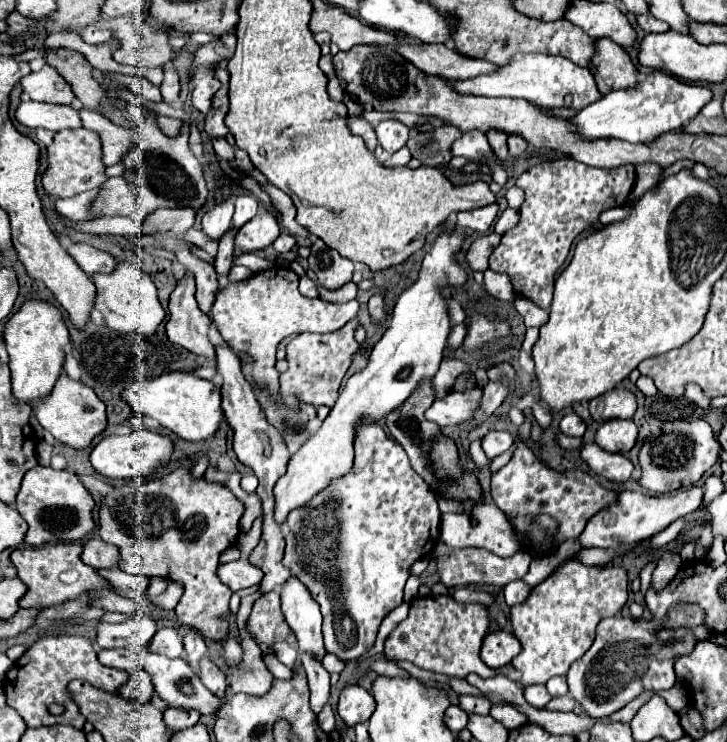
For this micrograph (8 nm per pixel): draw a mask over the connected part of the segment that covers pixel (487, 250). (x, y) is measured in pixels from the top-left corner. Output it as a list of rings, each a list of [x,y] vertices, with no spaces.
[[[489,234],[489,236],[481,236],[477,238],[469,250],[467,250],[467,262],[471,266],[471,270],[487,270],[487,260],[489,260],[489,254],[493,252],[493,248],[501,242],[501,236],[499,234]]]

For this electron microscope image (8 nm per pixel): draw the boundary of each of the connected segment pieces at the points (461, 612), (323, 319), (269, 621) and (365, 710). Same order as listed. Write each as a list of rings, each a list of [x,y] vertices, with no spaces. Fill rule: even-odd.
[[[425,596],[415,598],[409,608],[409,616],[401,622],[385,642],[385,656],[389,660],[409,660],[421,670],[433,674],[445,674],[453,678],[465,678],[475,672],[483,678],[491,678],[497,672],[487,668],[479,658],[483,636],[489,628],[489,616],[481,604],[457,604],[451,596]]]
[[[273,266],[269,270],[257,272],[249,280],[229,282],[215,298],[211,318],[217,324],[223,340],[237,352],[243,350],[255,358],[251,376],[259,384],[267,386],[271,394],[279,392],[279,372],[275,368],[277,344],[287,336],[297,336],[301,332],[327,334],[343,328],[359,310],[359,302],[351,300],[345,304],[325,302],[321,298],[305,298],[297,290],[299,276],[283,266]]]
[[[267,592],[255,600],[247,618],[245,632],[257,642],[265,644],[273,652],[273,644],[285,642],[291,636],[291,628],[285,624],[279,608],[279,592]]]
[[[353,684],[345,686],[339,694],[339,704],[337,704],[337,714],[347,726],[355,726],[361,722],[367,722],[375,710],[375,700],[371,692],[365,688]]]

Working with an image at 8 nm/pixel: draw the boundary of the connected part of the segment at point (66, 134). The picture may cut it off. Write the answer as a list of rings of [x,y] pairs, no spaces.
[[[77,128],[77,130],[59,130],[53,144],[47,148],[47,170],[41,174],[41,184],[45,192],[53,198],[71,198],[75,194],[97,188],[105,182],[105,164],[101,162],[101,140],[95,132]]]

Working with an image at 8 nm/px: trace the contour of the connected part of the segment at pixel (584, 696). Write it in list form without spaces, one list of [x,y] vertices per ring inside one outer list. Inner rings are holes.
[[[675,604],[669,610],[669,618],[665,624],[661,622],[641,622],[627,616],[613,616],[607,620],[601,620],[597,626],[595,642],[587,650],[585,656],[581,656],[567,672],[567,684],[569,694],[581,704],[581,708],[591,718],[603,718],[631,700],[635,700],[643,690],[669,690],[675,684],[675,672],[673,672],[673,658],[679,654],[687,654],[693,650],[695,640],[691,636],[677,640],[675,646],[665,646],[655,638],[655,632],[661,628],[677,628],[677,626],[697,626],[703,624],[703,610],[697,604]]]

